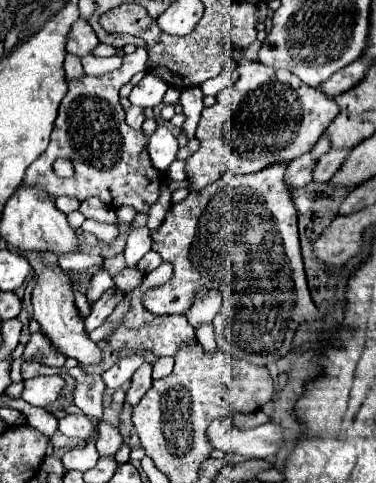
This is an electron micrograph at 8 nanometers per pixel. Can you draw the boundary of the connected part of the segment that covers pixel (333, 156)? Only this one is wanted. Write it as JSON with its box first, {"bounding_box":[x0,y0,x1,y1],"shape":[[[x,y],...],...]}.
{"bounding_box":[316,148,350,182],"shape":[[[332,148],[328,154],[324,154],[318,164],[316,164],[316,182],[326,182],[330,180],[342,166],[344,158],[350,154],[350,150],[346,148]]]}

